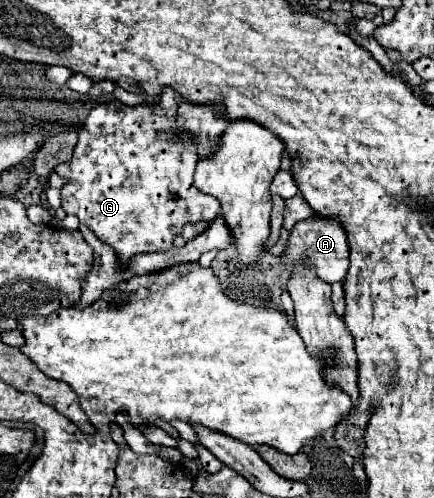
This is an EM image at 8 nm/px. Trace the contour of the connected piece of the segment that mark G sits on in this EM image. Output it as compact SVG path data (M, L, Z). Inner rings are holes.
M163 88L155 102L143 102L137 106L125 106L119 100L101 102L87 116L71 162L63 162L55 168L59 176L67 178L67 184L61 188L63 210L77 216L79 222L93 230L101 242L113 246L119 266L125 270L135 254L169 250L173 246L173 238L181 234L187 222L211 222L219 214L219 200L201 192L193 184L197 158L195 138L177 128L173 88Z

